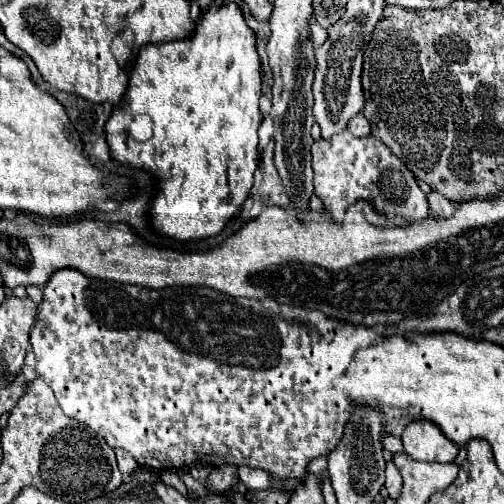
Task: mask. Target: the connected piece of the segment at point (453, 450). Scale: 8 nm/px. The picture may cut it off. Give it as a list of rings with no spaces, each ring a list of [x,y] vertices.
[[[426,420],[410,422],[402,434],[402,444],[406,454],[420,462],[450,464],[458,454],[458,448]]]

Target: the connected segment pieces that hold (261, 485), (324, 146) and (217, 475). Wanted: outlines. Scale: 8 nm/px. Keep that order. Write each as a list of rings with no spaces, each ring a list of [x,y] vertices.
[[[238,468],[238,480],[248,488],[248,490],[264,490],[268,488],[268,474],[254,470],[254,468]]]
[[[350,132],[336,134],[328,140],[312,144],[312,168],[314,168],[314,192],[322,198],[324,208],[332,210],[332,218],[344,218],[344,210],[358,198],[374,204],[376,210],[386,216],[404,214],[410,220],[422,220],[430,214],[426,194],[418,188],[414,174],[398,160],[392,150],[374,136],[356,138]]]
[[[236,466],[232,468],[214,468],[206,480],[206,490],[220,494],[236,484]]]

